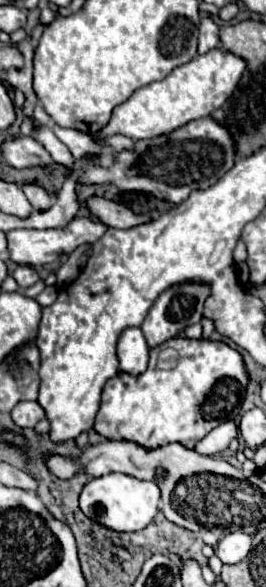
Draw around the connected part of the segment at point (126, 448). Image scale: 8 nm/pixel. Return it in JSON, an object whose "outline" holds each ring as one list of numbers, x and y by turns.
{"outline":[[101,441,93,447,87,447,79,459,65,459,65,457,51,457,47,461,51,473,55,473,61,479,69,479,73,477,79,469,85,469,89,475,93,477,101,477,107,473,125,473,131,475,135,479,141,481,155,481,161,489,161,499,163,499,163,513,165,517,172,523,188,529,190,531,198,531,201,528,199,523,195,523,193,519,183,519,171,505,171,493,175,489,175,485,181,481,181,477,189,477,195,473,213,473,213,475,223,475,223,477,233,477,233,479,243,479,243,473,239,469,235,469,233,465,229,465,225,459,219,457,205,457,195,453,193,449,187,449,179,443,169,443,163,447,157,447,153,451,143,449,137,443,129,443,129,441]]}

